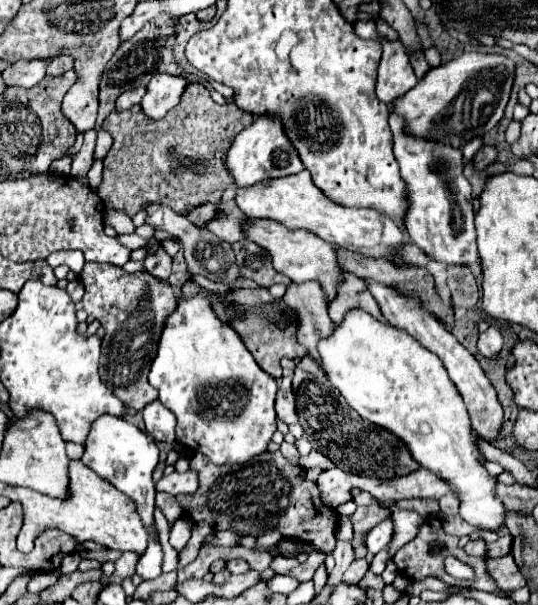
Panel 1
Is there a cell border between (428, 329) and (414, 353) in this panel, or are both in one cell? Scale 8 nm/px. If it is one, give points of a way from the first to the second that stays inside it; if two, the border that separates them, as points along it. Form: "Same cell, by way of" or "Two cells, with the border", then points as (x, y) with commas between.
Two cells, with the border (389, 324), (392, 327), (396, 327), (396, 329), (406, 331), (420, 345), (423, 345), (434, 355), (437, 355), (444, 364), (452, 383), (457, 388)

